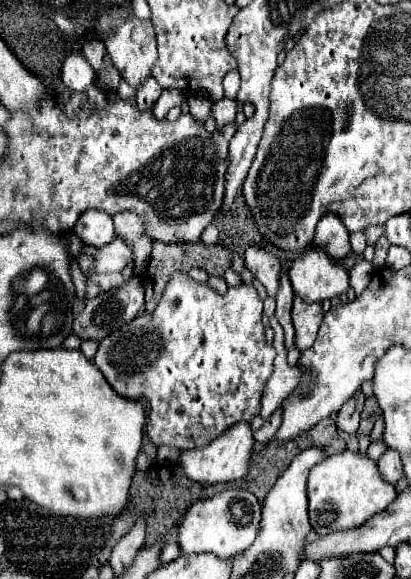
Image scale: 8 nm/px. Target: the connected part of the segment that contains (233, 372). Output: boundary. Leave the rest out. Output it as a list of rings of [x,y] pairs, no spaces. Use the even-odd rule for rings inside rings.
[[[176,272],[174,276],[170,276],[168,284],[166,284],[166,290],[156,306],[156,310],[152,314],[142,314],[142,316],[136,316],[132,322],[130,322],[130,364],[128,364],[128,334],[110,334],[106,340],[102,340],[98,344],[98,352],[94,356],[94,364],[96,368],[104,374],[104,378],[108,380],[108,384],[118,392],[122,394],[124,398],[146,398],[148,404],[150,404],[150,410],[148,410],[148,422],[146,422],[146,436],[156,444],[156,446],[162,446],[162,444],[168,444],[168,446],[176,446],[180,450],[190,450],[190,448],[200,448],[200,446],[206,446],[210,440],[218,438],[224,430],[228,430],[232,424],[240,422],[240,420],[246,420],[250,422],[258,412],[260,412],[260,396],[264,392],[264,384],[268,380],[268,376],[272,374],[272,362],[274,362],[274,348],[270,344],[266,344],[264,340],[264,326],[262,326],[262,300],[258,298],[258,292],[254,286],[246,286],[246,284],[240,284],[238,288],[228,288],[228,292],[224,296],[216,294],[206,282],[196,282],[192,280],[188,274],[184,272]]]

